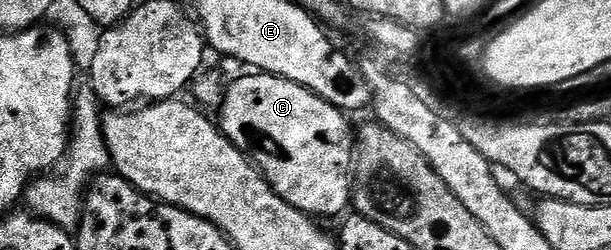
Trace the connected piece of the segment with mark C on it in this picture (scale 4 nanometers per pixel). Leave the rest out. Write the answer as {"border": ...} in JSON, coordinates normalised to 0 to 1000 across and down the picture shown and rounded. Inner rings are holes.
{"border":[[[426,284],[406,300],[409,308],[394,308],[390,324],[376,320],[362,400],[358,512],[368,552],[419,660],[434,724],[465,804],[476,812],[476,828],[514,876],[563,856],[563,836],[570,840],[574,820],[574,664],[581,576],[579,520],[571,520],[573,472],[502,348],[476,332],[476,316]]]}

